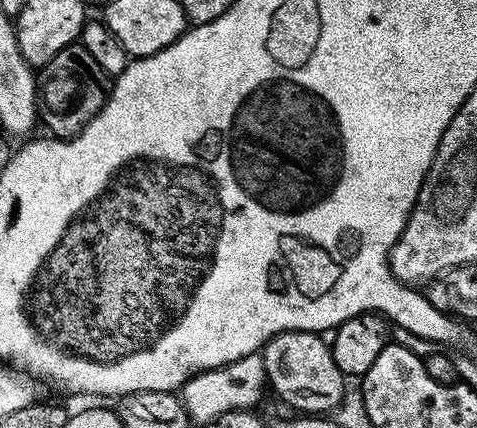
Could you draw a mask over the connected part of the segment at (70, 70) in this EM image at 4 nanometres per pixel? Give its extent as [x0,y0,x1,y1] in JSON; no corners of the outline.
[35,42,109,140]

